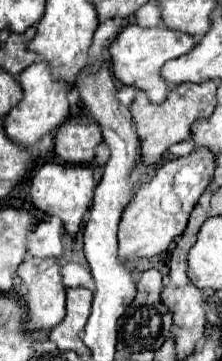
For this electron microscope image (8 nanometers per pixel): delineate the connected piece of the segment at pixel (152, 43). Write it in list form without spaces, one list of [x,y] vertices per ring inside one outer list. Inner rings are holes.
[[[127,25],[109,43],[111,69],[113,69],[113,75],[119,83],[143,89],[147,93],[149,101],[161,103],[161,101],[165,101],[165,97],[169,93],[167,83],[159,75],[163,63],[189,53],[193,45],[195,45],[195,39],[189,37],[187,33],[181,33],[181,31],[171,31],[171,29],[165,29],[165,27],[145,29],[145,27],[139,27],[139,25]]]

